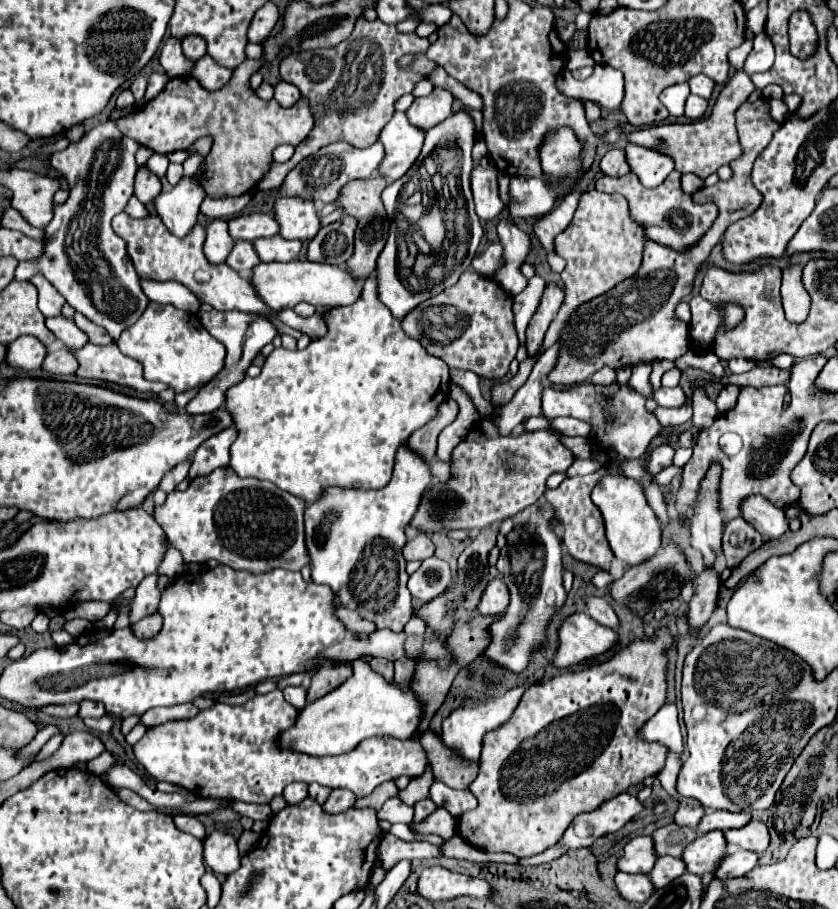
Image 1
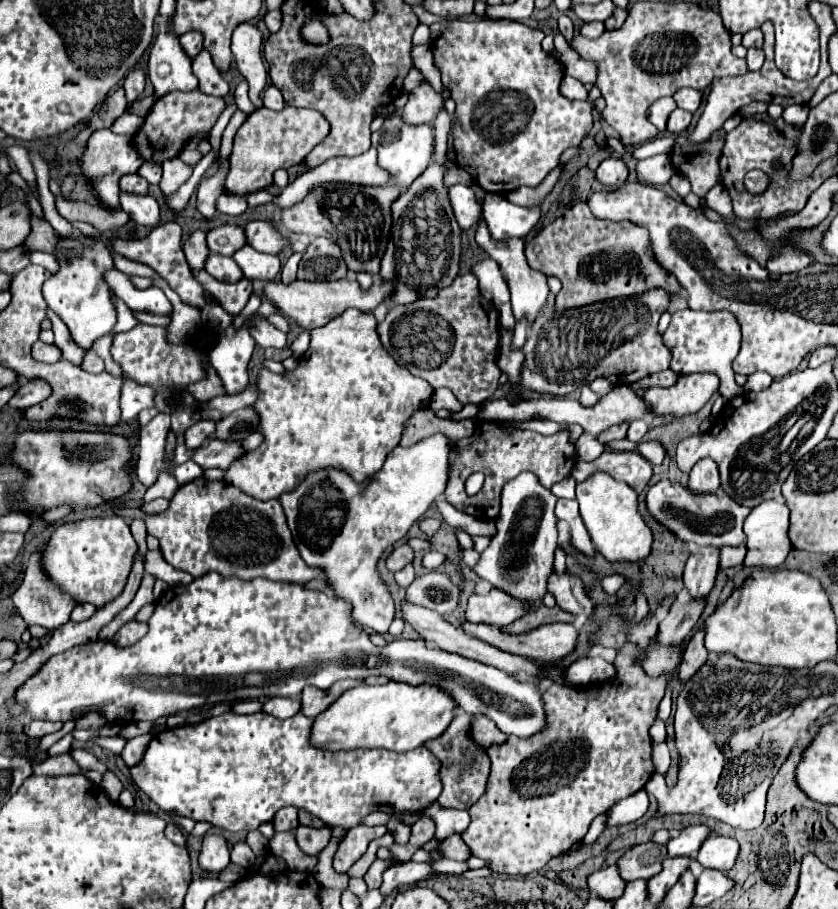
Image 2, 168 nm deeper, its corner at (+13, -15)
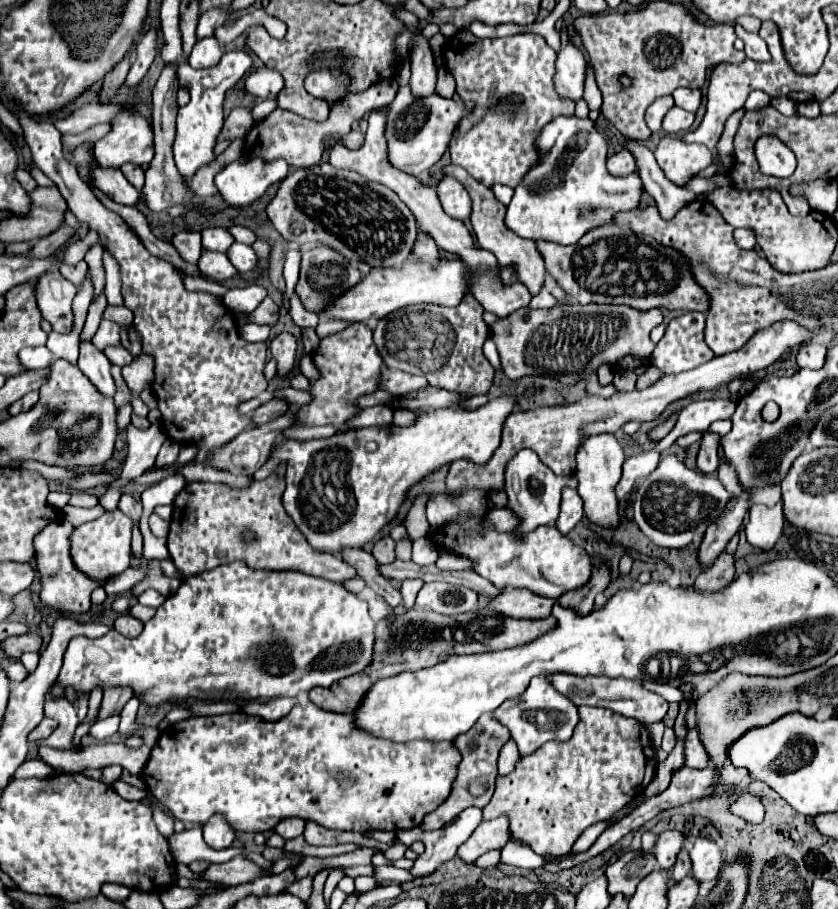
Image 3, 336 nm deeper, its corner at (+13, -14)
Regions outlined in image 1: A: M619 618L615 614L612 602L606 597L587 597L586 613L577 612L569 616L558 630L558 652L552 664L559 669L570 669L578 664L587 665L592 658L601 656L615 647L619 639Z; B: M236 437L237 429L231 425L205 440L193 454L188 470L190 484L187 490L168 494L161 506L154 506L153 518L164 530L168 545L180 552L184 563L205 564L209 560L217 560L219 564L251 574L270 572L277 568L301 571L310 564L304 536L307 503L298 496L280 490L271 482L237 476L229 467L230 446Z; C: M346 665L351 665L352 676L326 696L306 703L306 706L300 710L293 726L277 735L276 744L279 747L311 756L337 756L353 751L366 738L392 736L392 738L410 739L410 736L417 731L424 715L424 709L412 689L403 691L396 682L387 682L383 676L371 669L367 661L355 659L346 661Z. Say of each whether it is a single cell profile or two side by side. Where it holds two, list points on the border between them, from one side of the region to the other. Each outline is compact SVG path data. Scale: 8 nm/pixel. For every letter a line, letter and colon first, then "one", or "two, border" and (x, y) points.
A: two, border (585, 613), (602, 625), (617, 631)
B: two, border (228, 467), (217, 467), (204, 475), (198, 475), (190, 480)
C: one

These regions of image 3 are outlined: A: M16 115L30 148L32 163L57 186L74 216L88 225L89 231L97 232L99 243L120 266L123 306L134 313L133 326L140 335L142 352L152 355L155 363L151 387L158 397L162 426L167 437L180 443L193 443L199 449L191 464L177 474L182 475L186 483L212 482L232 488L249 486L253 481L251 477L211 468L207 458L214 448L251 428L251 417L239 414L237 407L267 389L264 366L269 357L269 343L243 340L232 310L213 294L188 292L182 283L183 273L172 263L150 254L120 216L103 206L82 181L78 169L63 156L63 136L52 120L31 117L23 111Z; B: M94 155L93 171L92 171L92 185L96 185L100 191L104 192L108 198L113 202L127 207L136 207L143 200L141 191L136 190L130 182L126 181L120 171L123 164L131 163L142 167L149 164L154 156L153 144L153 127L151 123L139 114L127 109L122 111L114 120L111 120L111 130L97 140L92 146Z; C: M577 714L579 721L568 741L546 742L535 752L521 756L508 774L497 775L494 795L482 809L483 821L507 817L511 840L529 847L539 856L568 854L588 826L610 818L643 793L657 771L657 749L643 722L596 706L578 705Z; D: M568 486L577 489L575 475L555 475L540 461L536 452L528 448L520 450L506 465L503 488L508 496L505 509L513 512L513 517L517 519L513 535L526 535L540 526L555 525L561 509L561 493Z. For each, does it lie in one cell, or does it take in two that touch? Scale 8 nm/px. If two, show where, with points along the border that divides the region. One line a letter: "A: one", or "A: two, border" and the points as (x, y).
A: one
B: two, border (94, 162), (101, 168), (119, 169)
C: one
D: one

